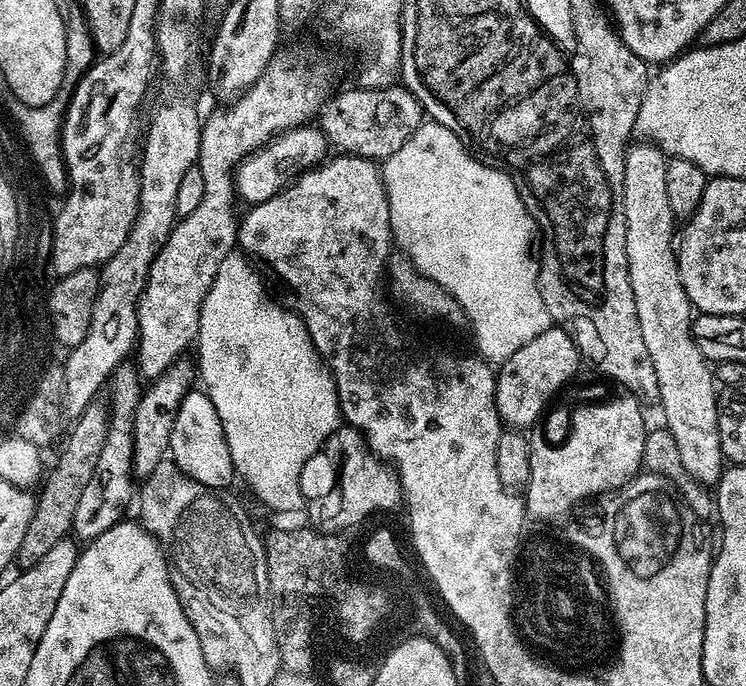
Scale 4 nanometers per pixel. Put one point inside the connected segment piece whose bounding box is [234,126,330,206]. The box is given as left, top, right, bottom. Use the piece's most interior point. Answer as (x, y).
(265, 172)

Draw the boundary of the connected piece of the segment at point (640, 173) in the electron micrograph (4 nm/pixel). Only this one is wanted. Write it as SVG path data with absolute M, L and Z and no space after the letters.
M632 142L627 145L624 153L624 177L622 178L622 206L626 210L626 266L630 274L630 290L634 290L634 302L638 310L638 326L642 330L642 339L646 341L646 350L650 353L650 362L654 362L654 374L658 374L658 394L660 395L658 407L664 411L663 427L670 430L670 434L674 434L674 442L678 445L678 451L682 458L682 463L686 465L686 470L700 484L705 486L715 486L720 483L720 476L726 467L726 461L722 454L722 442L718 438L718 381L714 375L713 365L702 354L702 350L698 350L698 346L692 337L692 322L694 319L694 309L690 298L686 294L686 286L682 286L682 278L678 270L678 262L676 261L676 245L674 241L678 236L678 218L674 214L674 210L670 210L670 198L666 195L666 166L669 157L664 155L664 151L653 142L642 142L646 144L636 144Z

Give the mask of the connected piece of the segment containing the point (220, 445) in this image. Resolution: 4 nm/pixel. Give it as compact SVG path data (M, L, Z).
M189 390L182 398L170 432L168 452L172 463L202 486L224 490L234 480L230 446L226 446L226 434L222 430L218 410L214 410L214 402L210 402L208 393L203 390Z

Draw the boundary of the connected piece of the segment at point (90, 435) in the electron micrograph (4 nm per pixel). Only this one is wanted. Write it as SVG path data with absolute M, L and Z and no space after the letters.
M88 402L83 405L80 417L72 424L72 429L63 437L64 449L52 468L52 473L44 482L44 490L38 494L34 518L30 518L30 526L26 526L26 534L22 534L22 546L18 550L16 560L21 569L34 566L38 558L43 558L59 540L65 539L72 531L74 522L74 506L78 506L78 498L82 498L82 490L86 490L86 482L94 475L94 466L98 466L98 454L102 454L102 442L106 442L110 408L107 403Z

